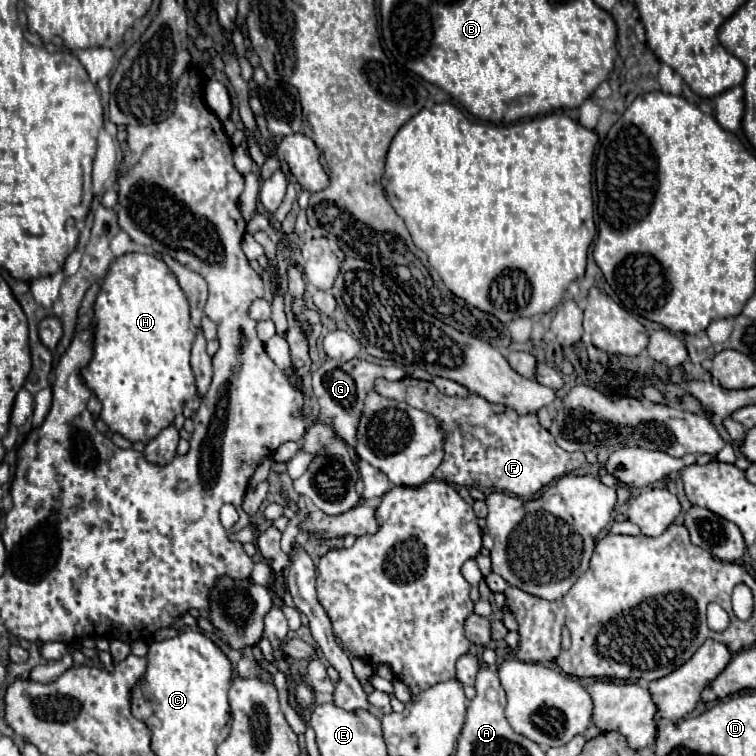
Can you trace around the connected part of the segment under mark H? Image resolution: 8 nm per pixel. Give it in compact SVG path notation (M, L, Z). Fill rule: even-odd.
M130 252L110 266L94 306L94 356L82 370L86 386L102 402L100 418L112 430L130 442L150 442L168 428L186 400L196 396L196 378L190 368L190 348L196 328L192 328L188 300L176 282L172 270L152 254Z

